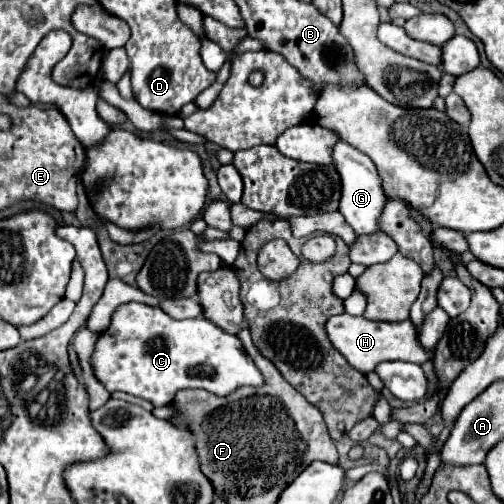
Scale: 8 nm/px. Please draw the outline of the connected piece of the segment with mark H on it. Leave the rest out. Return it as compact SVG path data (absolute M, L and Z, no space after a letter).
M339 314L339 316L331 316L327 320L325 330L327 330L331 344L361 374L373 372L373 368L385 360L405 360L405 362L415 362L415 364L423 364L429 360L423 346L419 344L415 326L409 320L403 320L403 322L371 322L371 320L365 320L363 316Z

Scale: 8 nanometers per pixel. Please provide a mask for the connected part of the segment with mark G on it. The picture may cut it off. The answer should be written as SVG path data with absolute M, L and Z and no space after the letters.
M337 142L333 150L333 166L339 170L341 176L341 202L339 202L339 212L345 216L347 224L355 230L355 234L371 234L377 232L377 218L383 210L383 204L387 200L383 188L381 188L381 178L377 174L377 168L369 156L359 152L357 148L349 146L347 142Z

